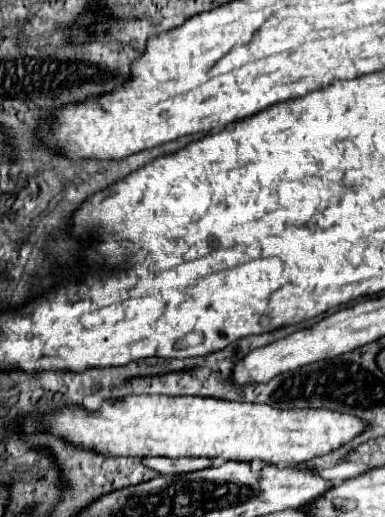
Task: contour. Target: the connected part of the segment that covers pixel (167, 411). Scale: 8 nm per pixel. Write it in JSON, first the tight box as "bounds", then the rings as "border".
{"bounds":[44,396,368,466],"border":[[[126,396],[122,400],[106,400],[98,412],[86,414],[78,406],[62,408],[58,412],[46,414],[44,422],[50,430],[72,444],[80,444],[84,448],[94,448],[102,454],[110,456],[208,456],[208,458],[224,458],[224,460],[246,460],[252,462],[256,458],[278,464],[278,466],[298,466],[312,458],[330,454],[340,446],[360,436],[368,426],[366,420],[326,410],[326,408],[302,408],[302,410],[280,410],[268,404],[250,404],[250,402],[230,402],[230,400],[216,400],[216,398],[198,398],[198,396]]]}

